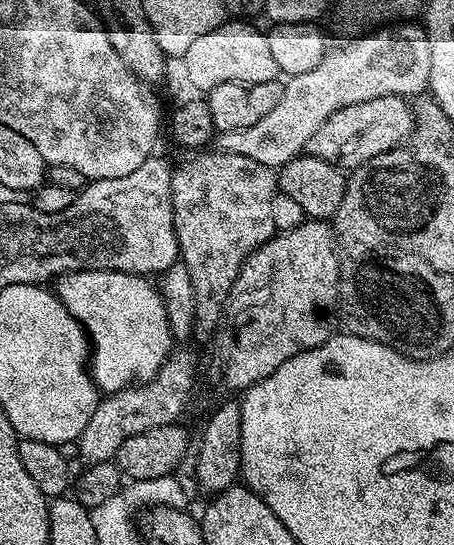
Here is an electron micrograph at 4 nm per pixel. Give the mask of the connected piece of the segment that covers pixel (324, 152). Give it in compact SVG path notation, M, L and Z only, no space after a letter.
M401 95L376 97L372 101L364 101L360 105L348 105L316 133L308 141L305 154L320 157L329 163L337 163L343 169L353 169L380 157L380 153L388 153L393 147L400 147L414 134L414 107Z

